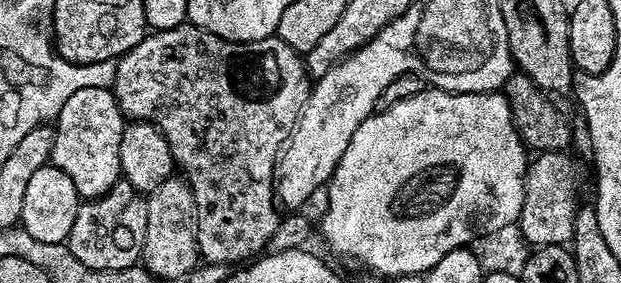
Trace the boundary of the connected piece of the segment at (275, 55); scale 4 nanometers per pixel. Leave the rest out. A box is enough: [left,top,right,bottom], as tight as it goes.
[113,25,313,265]

